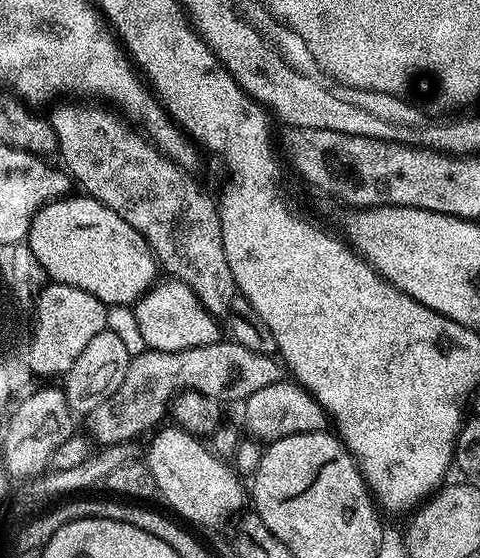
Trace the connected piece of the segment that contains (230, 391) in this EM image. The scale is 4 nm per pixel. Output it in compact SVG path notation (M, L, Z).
M219 341L183 351L142 349L139 355L137 352L131 358L122 385L94 412L98 418L98 439L101 446L119 446L136 438L141 431L157 428L163 422L161 419L167 418L175 395L183 392L195 391L223 405L241 404L252 397L252 393L279 382L283 375L283 368L275 356L252 353L252 349L244 349L244 345L233 341Z

